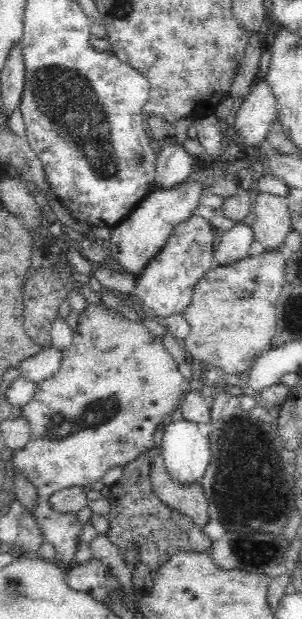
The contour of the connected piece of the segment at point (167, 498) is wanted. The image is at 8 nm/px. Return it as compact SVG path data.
M155 450L150 455L149 477L153 492L177 514L191 520L196 527L204 528L211 515L203 486L182 487L167 473L160 451Z

